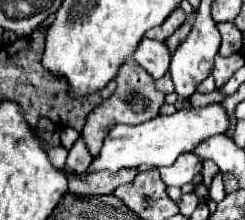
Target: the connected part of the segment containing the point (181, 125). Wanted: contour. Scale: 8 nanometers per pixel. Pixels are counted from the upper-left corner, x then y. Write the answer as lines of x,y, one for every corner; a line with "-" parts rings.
209,104
205,108
191,108
191,110
181,108
171,116
157,116
157,118
147,120
137,126
119,124
107,134
101,152
91,160
85,174
97,172
97,170
117,172
121,168
141,168
143,166
143,170
145,170
145,168
169,166
175,162
175,158
179,154
191,152
195,148
195,144
199,144
201,140
215,136
215,134
225,134
227,130
229,130
229,118
221,104

